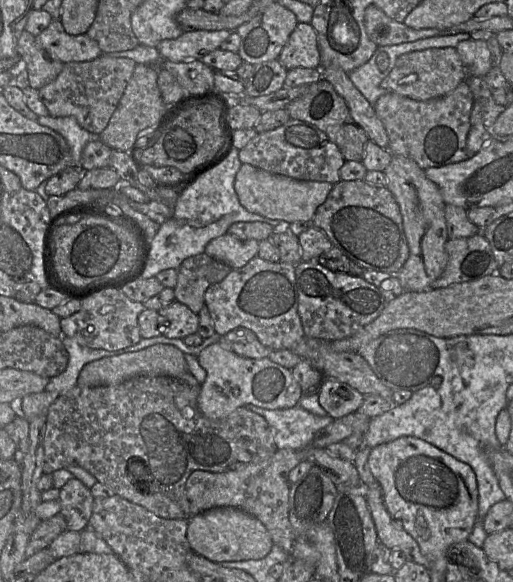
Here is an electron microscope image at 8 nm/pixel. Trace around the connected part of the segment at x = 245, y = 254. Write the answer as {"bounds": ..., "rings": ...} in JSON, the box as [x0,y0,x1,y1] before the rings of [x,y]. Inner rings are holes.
{"bounds":[204,233,259,269],"rings":[[[229,233],[216,237],[205,247],[204,252],[232,269],[245,266],[258,255],[259,241],[241,239]]]}

